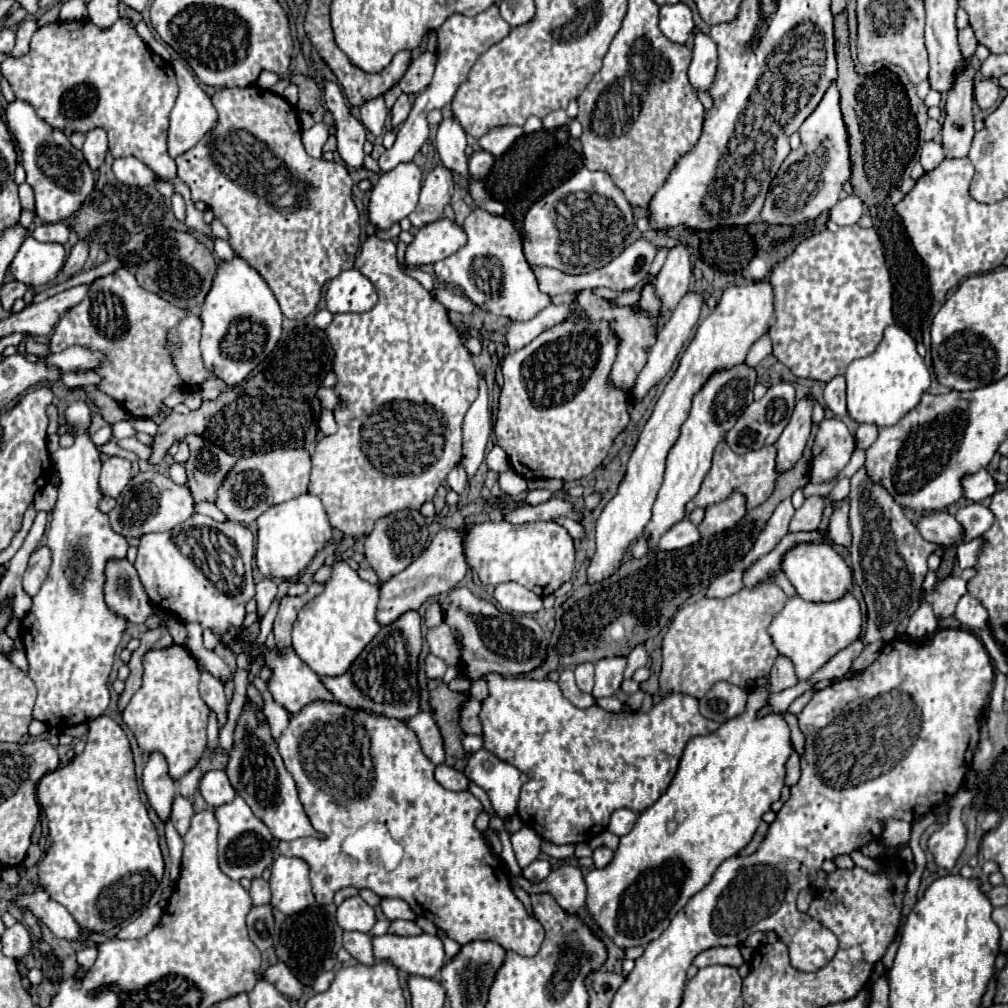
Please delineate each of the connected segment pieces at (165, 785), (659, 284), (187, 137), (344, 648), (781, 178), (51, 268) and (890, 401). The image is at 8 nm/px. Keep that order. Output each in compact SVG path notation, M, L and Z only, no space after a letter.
M159 751L147 755L143 769L143 789L151 807L157 811L161 821L165 821L171 813L171 803L175 797L175 781L167 773L165 757Z
M679 243L669 251L667 261L655 281L657 295L663 301L663 317L657 321L659 329L673 313L673 307L679 303L679 299L691 289L691 281L693 281L693 273L691 273L689 247L685 243Z
M171 61L175 75L177 75L177 85L179 85L179 97L177 103L169 115L169 155L171 157L179 157L185 151L189 151L191 147L195 147L199 143L199 139L211 131L217 125L217 109L211 103L211 97L201 89L201 85L195 81L193 73L181 63L181 61Z
M335 563L333 575L325 583L325 591L307 603L293 623L293 649L317 675L343 675L357 659L359 651L379 633L381 625L375 617L379 603L379 585L363 581L347 563Z
M831 81L821 103L803 121L799 135L801 145L793 149L771 181L761 219L769 225L799 225L813 221L821 213L829 211L843 191L843 183L851 179L851 157L849 157L849 135L839 105L837 81Z
M29 235L11 263L11 273L17 281L25 283L29 291L35 291L55 281L65 265L65 257L67 251L61 243L41 243Z
M891 325L873 355L855 359L845 373L847 379L847 411L857 423L871 423L877 427L895 425L903 415L917 407L921 395L929 389L929 371L917 353L913 337Z

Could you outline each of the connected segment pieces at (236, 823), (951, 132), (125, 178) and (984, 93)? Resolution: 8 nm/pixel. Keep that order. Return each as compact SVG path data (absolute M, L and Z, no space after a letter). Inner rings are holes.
M235 795L231 803L215 807L215 817L219 821L219 867L221 871L239 881L243 877L255 879L261 877L261 873L273 863L273 851L271 851L271 833L267 831L267 825L253 815L245 799L241 795Z
M969 65L955 79L955 87L951 87L947 95L945 119L943 119L943 149L947 159L967 157L971 139L975 135L973 129L973 67Z
M123 157L115 159L113 163L113 173L115 177L125 183L125 185L135 185L135 187L145 187L145 185L157 185L157 191L165 197L173 195L173 187L167 181L161 181L155 171L151 171L143 161L137 157Z
M983 79L975 83L975 99L981 109L989 109L999 97L999 83L995 79Z

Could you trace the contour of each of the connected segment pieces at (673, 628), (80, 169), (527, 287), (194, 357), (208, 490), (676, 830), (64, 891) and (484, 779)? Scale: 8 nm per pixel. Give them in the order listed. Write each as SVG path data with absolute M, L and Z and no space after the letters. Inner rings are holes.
M765 583L755 589L741 589L731 597L725 599L701 599L693 605L687 605L677 611L677 615L671 619L667 633L663 637L663 669L659 675L661 683L661 695L669 693L683 693L695 699L701 699L715 683L729 679L729 683L747 689L755 689L759 679L767 679L767 673L771 671L775 659L777 659L777 649L773 647L773 641L767 633L767 627L775 619L775 615L785 607L787 595L783 593L781 587L775 583Z
M15 99L7 105L5 121L21 149L21 163L27 171L27 183L35 191L35 215L45 223L59 223L73 215L95 187L93 173L83 159L83 153L71 145L65 133L59 133L59 145L53 145L53 129L37 117L35 109L23 99Z
M473 209L473 213L467 217L469 219L469 241L465 247L461 247L457 253L441 259L441 263L435 263L435 277L441 283L455 283L465 291L465 295L479 307L485 307L487 311L503 317L511 317L513 321L527 321L535 317L543 307L549 305L549 295L543 295L537 289L537 279L535 273L529 269L529 263L523 255L523 245L521 245L521 235L515 231L513 223L507 221L505 217L495 217L489 215L483 209ZM487 257L487 291L485 291L485 269L479 267L479 261Z
M191 315L191 319L183 319L175 331L169 335L171 343L179 345L179 355L175 357L175 365L179 367L179 375L183 375L185 385L199 385L203 379L211 377L211 373L203 367L201 351L199 351L199 317Z
M189 435L185 443L191 449L191 457L185 463L185 469L195 503L215 503L217 489L223 485L237 459L197 435Z
M767 689L751 691L743 715L725 721L711 735L693 737L685 747L671 785L639 815L633 831L621 837L613 861L603 869L591 869L585 875L587 911L617 947L645 947L657 939L687 901L711 881L715 869L725 859L735 857L751 841L763 813L779 801L785 761L791 755L791 737L789 727L779 713L757 717L757 709L765 705L767 695Z
M101 715L89 721L85 751L67 767L47 773L39 781L37 799L49 819L51 837L51 847L39 861L39 881L57 903L67 907L81 927L107 933L147 905L163 879L163 855L159 849L159 833L139 797L131 743L113 717Z
M479 749L469 757L465 775L485 789L495 813L501 819L517 813L519 789L523 785L523 773L517 767L501 761L487 749Z

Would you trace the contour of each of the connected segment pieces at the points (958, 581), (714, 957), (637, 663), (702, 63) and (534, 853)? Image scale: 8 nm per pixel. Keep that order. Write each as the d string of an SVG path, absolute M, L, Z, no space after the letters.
M947 577L937 581L933 593L923 593L923 601L929 601L935 607L937 617L951 617L955 613L957 601L967 593L967 581L961 577Z
M713 947L703 953L699 953L693 961L695 967L709 967L709 965L729 965L729 967L741 967L745 961L739 953L739 947Z
M639 643L631 653L629 653L629 663L627 663L627 669L625 669L625 679L629 679L639 667L643 667L643 657L647 659L649 653L647 653L647 647L645 643Z
M695 29L693 61L689 65L689 81L697 91L709 91L717 73L717 45L709 35Z
M523 827L521 831L513 833L511 843L513 843L513 851L521 869L529 867L539 857L541 837L535 831L531 831L531 827Z

